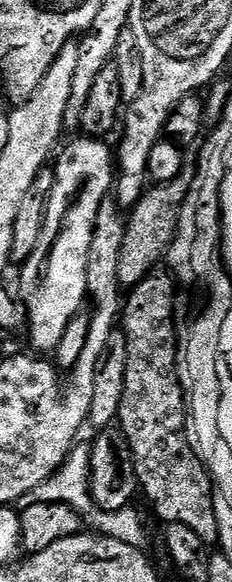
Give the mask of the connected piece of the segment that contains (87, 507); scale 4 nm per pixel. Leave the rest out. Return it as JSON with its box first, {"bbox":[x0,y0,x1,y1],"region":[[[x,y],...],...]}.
{"bbox":[30,442,146,548],"region":[[[77,442],[68,454],[60,469],[46,483],[40,484],[30,495],[31,502],[54,503],[62,502],[80,513],[87,528],[101,536],[112,537],[120,542],[130,543],[136,548],[145,546],[146,531],[144,523],[134,507],[127,509],[106,510],[93,499],[90,485],[90,455],[92,446],[89,442]]]}

